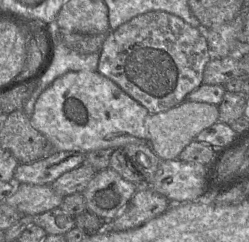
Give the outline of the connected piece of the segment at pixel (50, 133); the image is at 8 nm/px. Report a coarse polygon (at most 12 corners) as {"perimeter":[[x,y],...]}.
{"perimeter":[[98,71],[42,92],[56,151],[150,146],[144,106]]}

